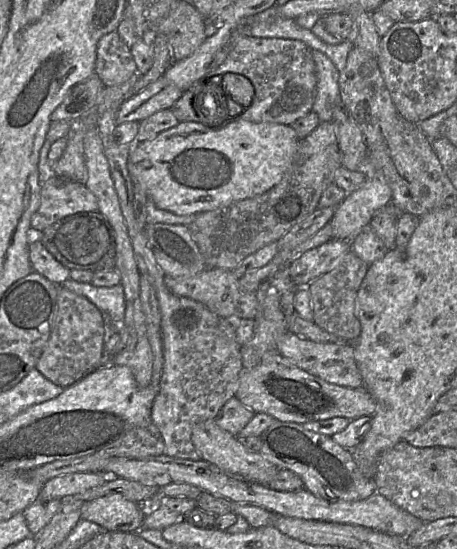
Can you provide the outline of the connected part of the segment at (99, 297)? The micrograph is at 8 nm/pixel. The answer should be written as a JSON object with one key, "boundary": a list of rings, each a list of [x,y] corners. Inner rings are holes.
{"boundary":[[[68,279],[58,285],[87,298],[112,322],[122,323],[125,315],[125,295],[120,283],[113,287],[96,287],[91,283],[80,283]]]}

